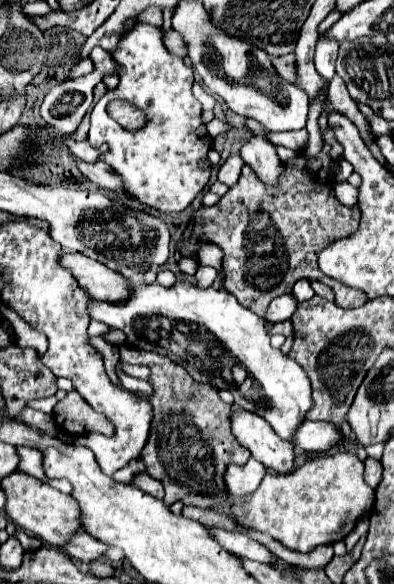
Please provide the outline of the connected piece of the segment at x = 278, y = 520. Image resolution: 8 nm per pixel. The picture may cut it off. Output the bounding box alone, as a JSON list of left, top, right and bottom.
[229,451,373,553]

